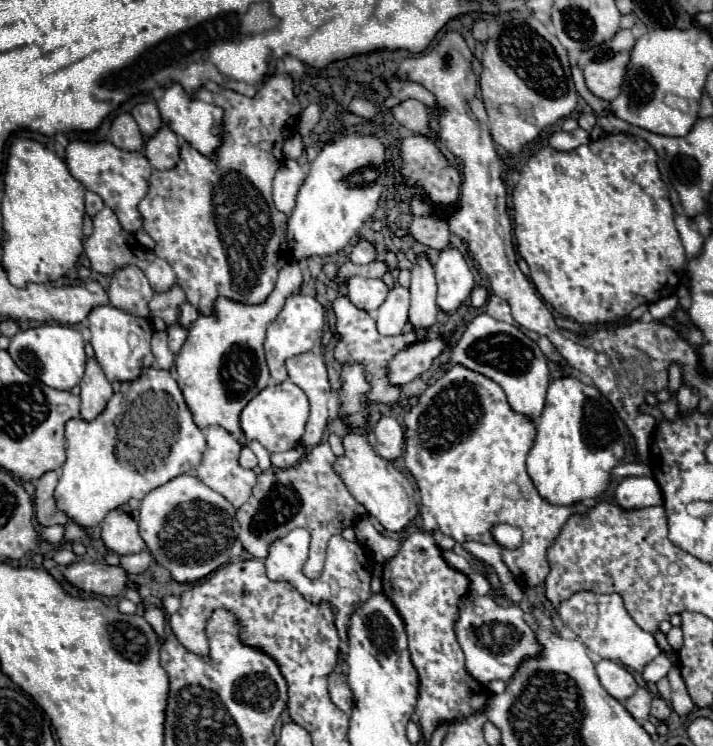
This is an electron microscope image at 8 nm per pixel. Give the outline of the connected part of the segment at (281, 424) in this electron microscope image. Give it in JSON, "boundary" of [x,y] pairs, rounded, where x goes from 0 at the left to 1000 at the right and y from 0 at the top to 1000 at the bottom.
{"boundary":[[[398,509],[384,517],[373,517],[359,528],[337,555],[337,574],[345,590],[362,590],[376,606],[398,606],[421,595],[426,571],[432,563],[432,534],[429,528],[407,509]]]}

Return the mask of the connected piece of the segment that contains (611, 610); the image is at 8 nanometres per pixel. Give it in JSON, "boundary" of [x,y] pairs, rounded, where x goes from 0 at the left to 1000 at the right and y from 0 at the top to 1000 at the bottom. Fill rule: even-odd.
{"boundary":[[[808,794],[797,804],[791,804],[783,815],[785,831],[799,839],[808,853],[825,866],[825,871],[842,877],[844,882],[872,887],[875,893],[900,901],[903,893],[926,877],[923,861],[906,845],[900,845],[886,826],[878,820],[872,802],[861,796],[839,796],[839,794]]]}

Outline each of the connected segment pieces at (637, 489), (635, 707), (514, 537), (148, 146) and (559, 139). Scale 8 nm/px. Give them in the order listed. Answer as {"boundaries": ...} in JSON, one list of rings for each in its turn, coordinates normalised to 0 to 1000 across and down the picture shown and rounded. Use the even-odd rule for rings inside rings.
{"boundaries":[[[[881,638],[864,654],[864,673],[878,684],[928,676],[928,662],[914,638]]],[[[895,922],[895,925],[875,941],[875,946],[878,946],[878,952],[881,952],[895,968],[900,968],[900,965],[909,962],[912,941],[914,941],[912,928],[909,928],[906,922]]],[[[698,702],[690,708],[690,721],[696,724],[698,732],[704,735],[715,735],[724,737],[732,732],[732,710],[727,705],[715,705],[715,702]]],[[[224,169],[219,180],[205,185],[202,193],[202,206],[219,228],[244,225],[250,214],[250,201],[252,201],[252,185],[236,169]]],[[[808,172],[805,177],[785,174],[771,182],[771,196],[780,201],[805,201],[805,198],[825,193],[825,190],[827,190],[827,180],[816,172]]]]}

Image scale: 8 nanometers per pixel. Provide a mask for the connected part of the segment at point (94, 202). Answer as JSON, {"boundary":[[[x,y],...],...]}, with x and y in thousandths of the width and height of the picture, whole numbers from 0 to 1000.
{"boundary":[[[121,257],[121,284],[132,290],[135,284],[140,284],[140,279],[146,279],[146,268],[135,257]]]}

